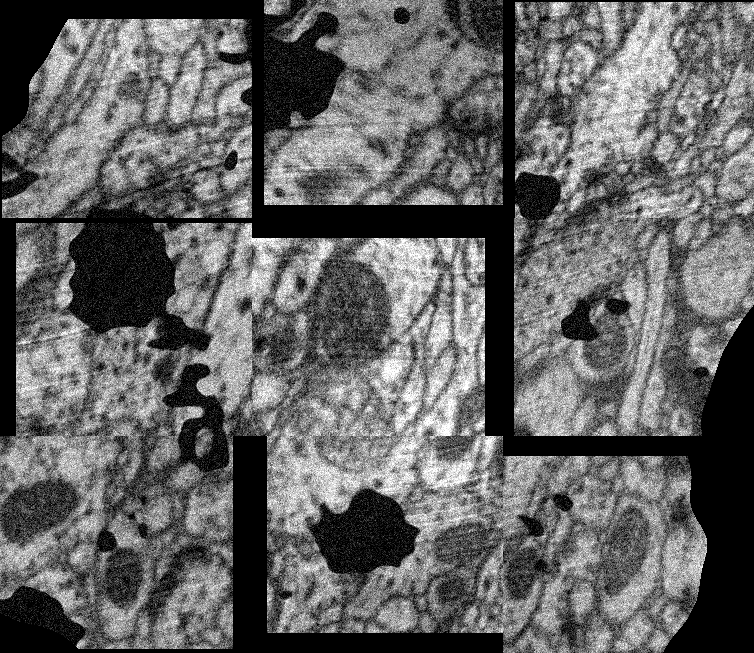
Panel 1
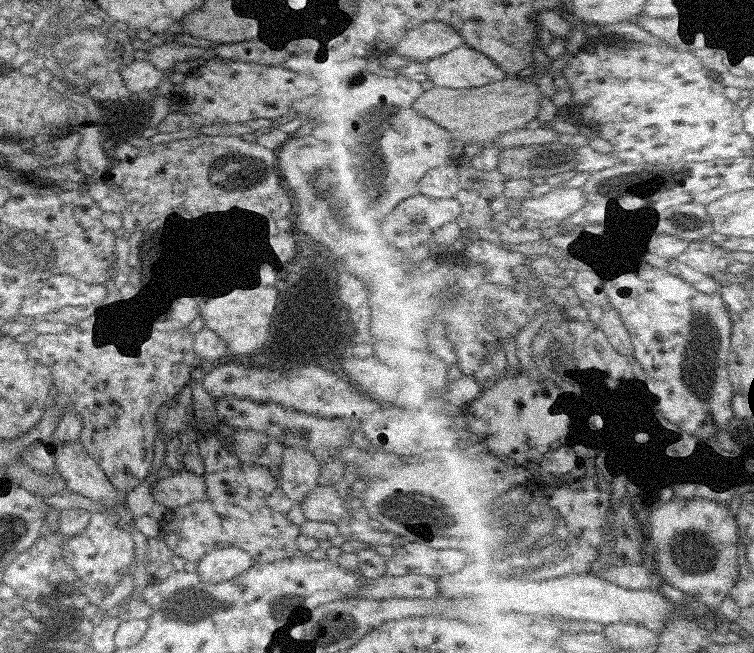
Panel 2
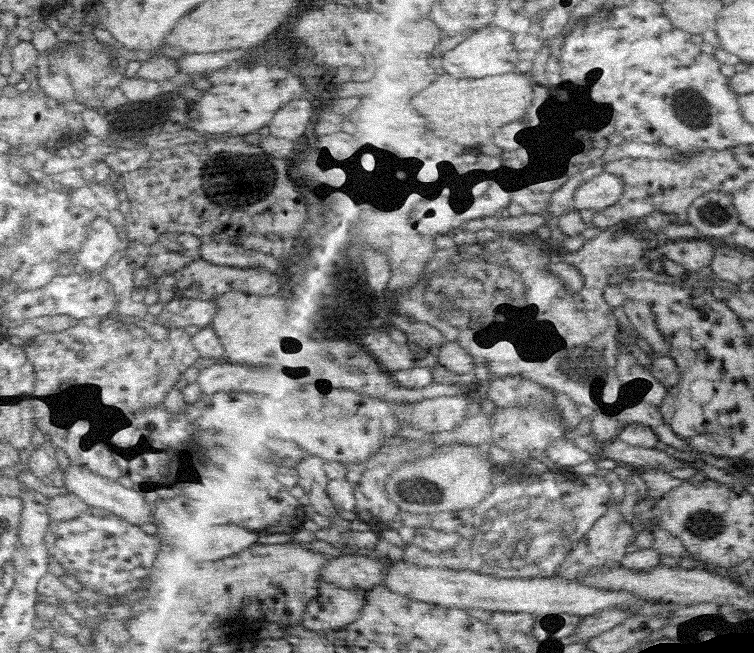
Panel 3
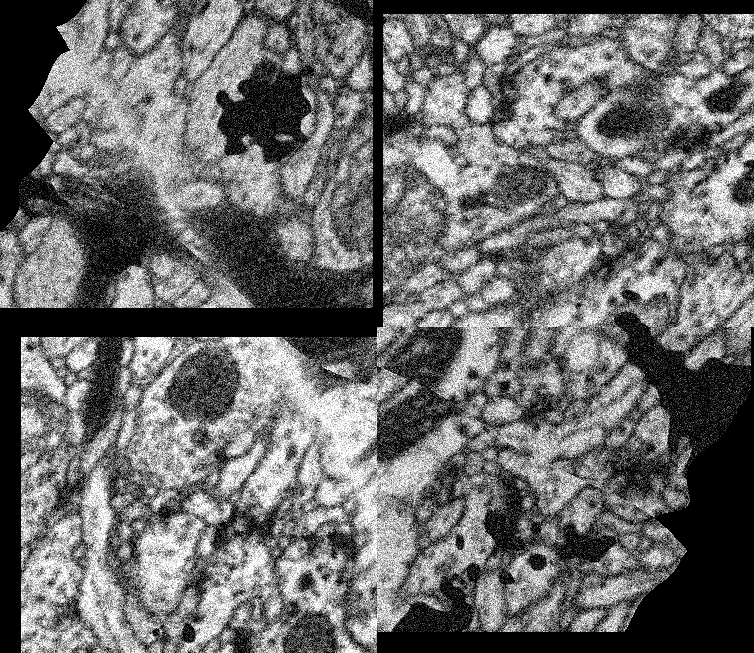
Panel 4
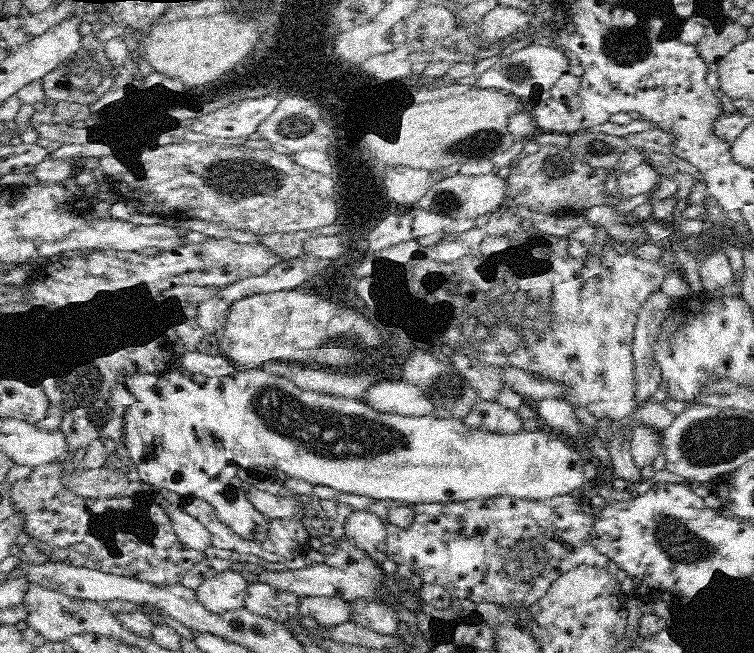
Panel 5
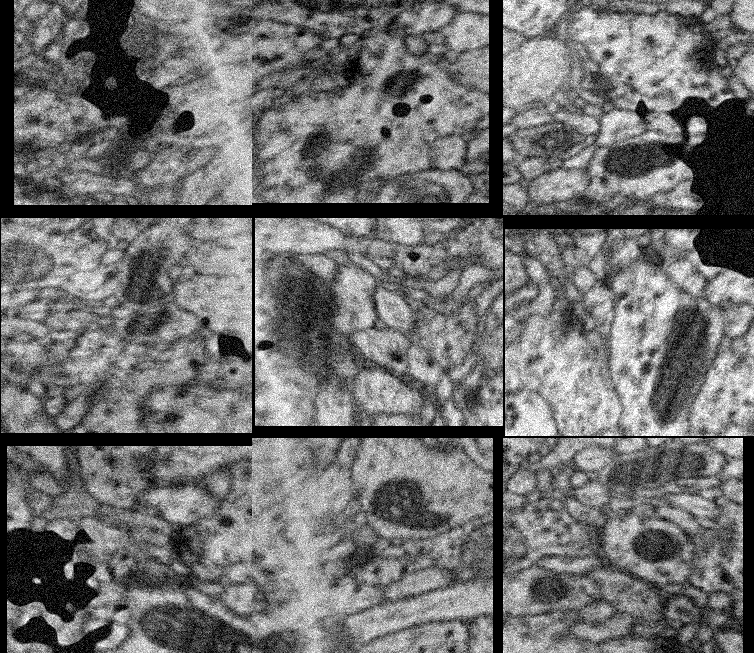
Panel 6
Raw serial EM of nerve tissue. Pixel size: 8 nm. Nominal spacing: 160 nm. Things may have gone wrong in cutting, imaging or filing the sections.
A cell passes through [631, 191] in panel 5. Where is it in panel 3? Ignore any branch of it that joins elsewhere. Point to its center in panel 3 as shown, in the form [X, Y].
[596, 194]

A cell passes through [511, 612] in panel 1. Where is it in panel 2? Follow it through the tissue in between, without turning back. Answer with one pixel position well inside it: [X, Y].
[464, 67]

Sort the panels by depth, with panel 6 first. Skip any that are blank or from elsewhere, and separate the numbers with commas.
6, 2, 3, 4, 5, 1

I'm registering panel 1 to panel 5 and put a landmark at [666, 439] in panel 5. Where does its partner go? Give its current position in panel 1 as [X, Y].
[156, 525]

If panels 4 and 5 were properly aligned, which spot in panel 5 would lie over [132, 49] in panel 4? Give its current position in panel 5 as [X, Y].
[486, 5]

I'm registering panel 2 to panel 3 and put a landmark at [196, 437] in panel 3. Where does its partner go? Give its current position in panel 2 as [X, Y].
[199, 438]

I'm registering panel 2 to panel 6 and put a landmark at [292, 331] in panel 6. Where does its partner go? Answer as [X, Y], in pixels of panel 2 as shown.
[269, 367]

